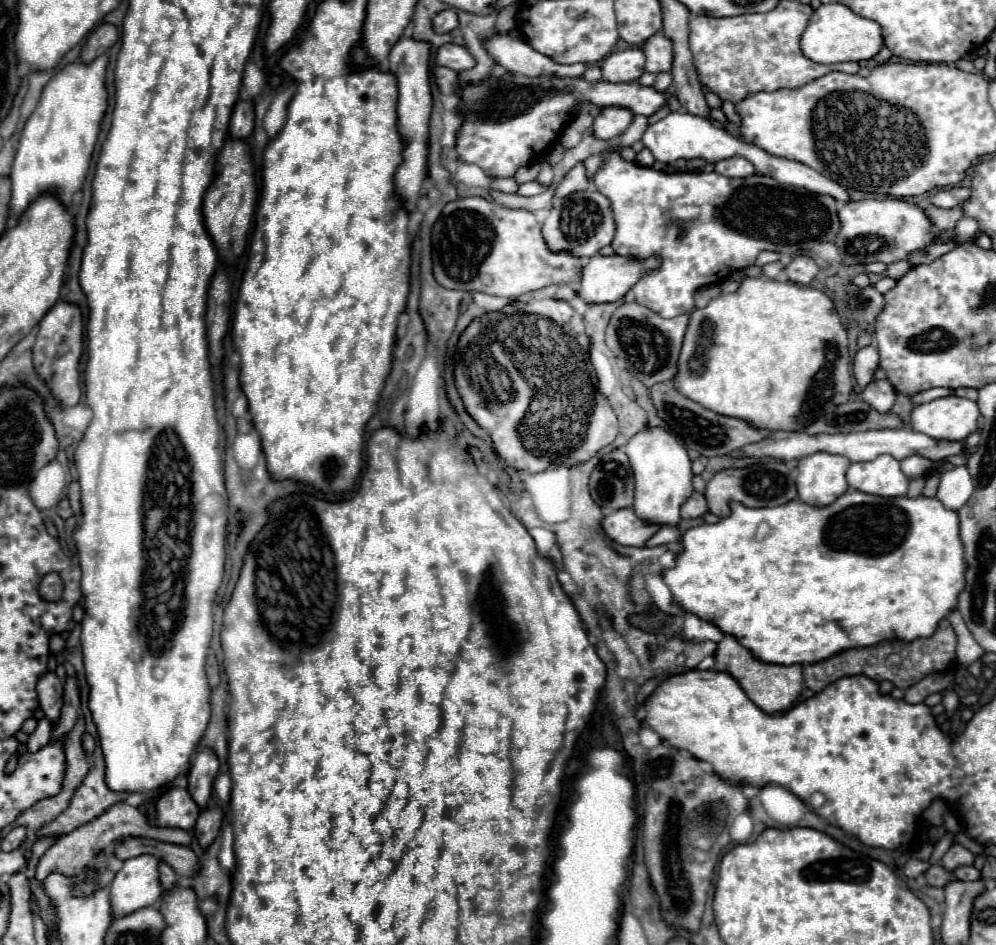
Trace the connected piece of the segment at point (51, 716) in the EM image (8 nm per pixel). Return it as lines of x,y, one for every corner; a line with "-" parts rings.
46,672
38,680
38,700
40,700
40,708
44,710
44,714
46,714
46,718
50,720
52,726
56,726
58,720
60,720
62,692
64,692
64,684
58,680
58,676
54,672

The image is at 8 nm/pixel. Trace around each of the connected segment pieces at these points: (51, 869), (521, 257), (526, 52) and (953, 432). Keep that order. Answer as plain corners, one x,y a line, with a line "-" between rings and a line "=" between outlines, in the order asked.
116,802
112,804
108,810
104,810
100,816
96,816
92,822
82,824
80,828
76,828
70,834
64,834
40,860
38,870
36,870
36,880
40,884
44,884
44,880
50,874
62,874
62,876
80,876
82,870
90,864
90,860
96,856
96,852
102,852
106,848
110,848
114,842
128,838
128,836
146,836
146,838
154,838
154,840
162,840
162,842
172,842
172,844
182,844
188,846
192,842
192,836
186,830
180,828
156,828
152,826
144,814
126,804
126,802
=
460,198
448,202
442,210
442,216
432,228
432,258
434,258
434,276
438,284
452,290
484,292
504,298
518,298
526,292
540,290
552,284
576,284
582,278
586,260
570,254
568,250
552,252
542,236
542,224
528,210
510,210
498,206
496,202
484,198
=
496,34
496,40
488,40
488,52
498,64
508,68
512,74
530,78
578,78
588,68
586,64
558,66
552,58
536,52
524,40
516,40
502,34
=
944,396
912,410
912,428
932,438
964,440
978,430
980,408
974,400

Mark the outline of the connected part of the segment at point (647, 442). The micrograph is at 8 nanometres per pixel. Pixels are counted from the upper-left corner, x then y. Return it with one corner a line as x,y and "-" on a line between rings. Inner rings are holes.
646,428
632,436
628,444
624,446
624,452
630,458
632,470
634,470
634,480
636,480
636,496
634,496
634,512
648,522
656,524
678,524
680,522
680,506
690,498
694,492
692,488
692,460
690,460
690,470
682,472
682,460
680,454
686,452
686,448
678,442
678,438
666,430
666,428
-
648,452
654,452
654,460

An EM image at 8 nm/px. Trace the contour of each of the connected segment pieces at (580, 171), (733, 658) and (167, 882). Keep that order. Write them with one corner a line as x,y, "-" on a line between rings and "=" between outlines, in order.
576,164
576,166
564,176
564,180
558,184
558,188
556,188
556,198
568,196
568,194
578,192
578,190
586,190
586,188
590,188
590,184
592,184
592,178
586,174
584,164
=
726,634
722,638
722,642
718,644
718,650
716,650
714,656
716,656
716,670
732,674
740,682
740,686
744,688
744,692
748,694
748,698
758,708
762,708
766,714
788,710
798,700
798,696
802,692
802,666
800,664
780,666
780,664
762,662
762,660
758,660
748,648
744,648
730,634
=
160,862
160,882
162,882
162,888
164,888
166,892
172,890
172,888
176,886
176,882
178,882
176,872
174,872
166,862

